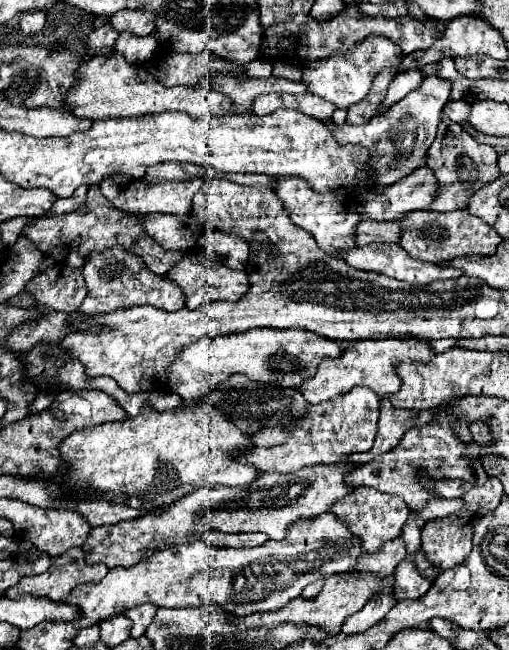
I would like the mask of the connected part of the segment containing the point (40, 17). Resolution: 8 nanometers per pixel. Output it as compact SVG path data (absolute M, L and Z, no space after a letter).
M37 10L37 12L19 12L17 18L19 18L19 26L21 26L23 34L37 34L37 32L43 30L47 14L43 10Z

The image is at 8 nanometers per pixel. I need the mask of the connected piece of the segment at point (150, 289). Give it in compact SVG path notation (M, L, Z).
M109 248L85 260L83 278L87 284L87 296L83 304L79 306L79 312L87 316L105 314L105 312L121 310L121 308L133 308L141 304L159 306L159 308L183 308L185 306L185 294L181 292L177 284L173 284L171 280L165 280L163 276L153 276L135 254L129 254L121 248Z

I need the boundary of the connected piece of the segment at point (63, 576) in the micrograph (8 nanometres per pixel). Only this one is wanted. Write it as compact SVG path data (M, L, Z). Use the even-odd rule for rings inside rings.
M80 547L69 549L65 554L53 558L51 566L43 574L23 576L19 584L11 586L5 596L17 598L21 594L49 596L51 600L67 600L69 592L87 582L99 582L107 576L109 568L105 564L87 564Z

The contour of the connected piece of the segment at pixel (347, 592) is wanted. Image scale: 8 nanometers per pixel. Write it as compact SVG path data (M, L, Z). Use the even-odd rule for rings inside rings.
M349 572L347 576L345 574L333 574L325 580L323 584L323 590L315 596L315 598L295 598L291 600L285 608L277 610L277 612L255 612L251 616L245 616L245 618L237 618L237 626L241 630L245 628L257 628L257 626L275 626L275 624L281 624L281 622L293 622L293 624L313 624L313 626L321 626L327 634L339 634L339 628L341 624L345 622L347 616L359 612L369 598L373 598L375 592L379 592L383 584L383 578L379 576L373 576L373 574L361 574L361 572Z

